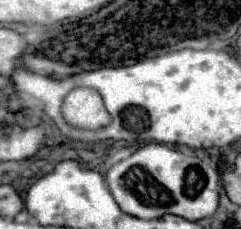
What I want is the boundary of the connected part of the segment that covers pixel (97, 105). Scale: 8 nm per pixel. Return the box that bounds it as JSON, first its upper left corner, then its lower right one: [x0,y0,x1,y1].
[62,87,110,129]

